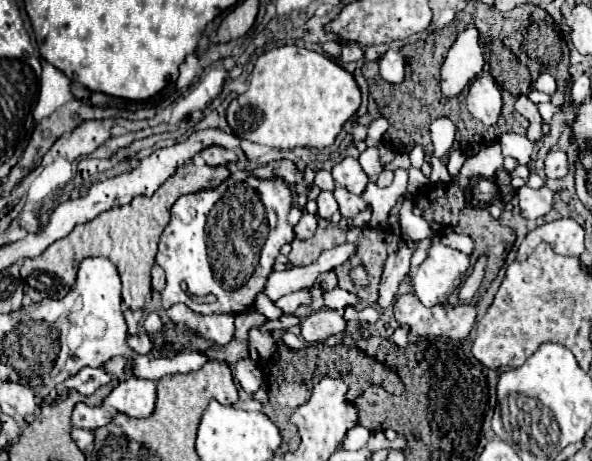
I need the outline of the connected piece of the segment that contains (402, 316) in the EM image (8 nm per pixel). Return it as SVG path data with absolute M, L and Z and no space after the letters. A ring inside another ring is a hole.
M415 293L401 295L393 306L395 319L401 325L407 325L413 335L427 339L449 337L449 339L467 339L475 323L475 307L457 303L455 307L425 307Z

